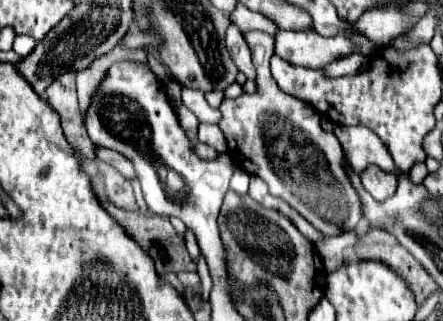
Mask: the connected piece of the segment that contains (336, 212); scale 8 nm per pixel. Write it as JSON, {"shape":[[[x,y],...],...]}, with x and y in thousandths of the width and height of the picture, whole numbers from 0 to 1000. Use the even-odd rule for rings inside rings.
{"shape":[[[569,97],[551,109],[551,121],[564,140],[569,190],[578,209],[578,290],[551,290],[546,265],[533,255],[506,283],[506,305],[530,305],[506,308],[497,327],[497,402],[506,408],[515,439],[515,483],[542,526],[587,551],[605,576],[609,607],[641,620],[736,738],[804,713],[817,670],[844,657],[858,632],[835,620],[813,570],[813,545],[804,545],[790,514],[781,514],[790,539],[786,558],[777,533],[772,452],[763,445],[754,414],[736,414],[722,396],[718,346],[709,346],[709,333],[700,333],[695,321],[646,296],[619,259],[609,234],[619,115],[600,109],[596,97]],[[790,564],[799,570],[808,607]],[[808,614],[817,614],[817,645]]]}

